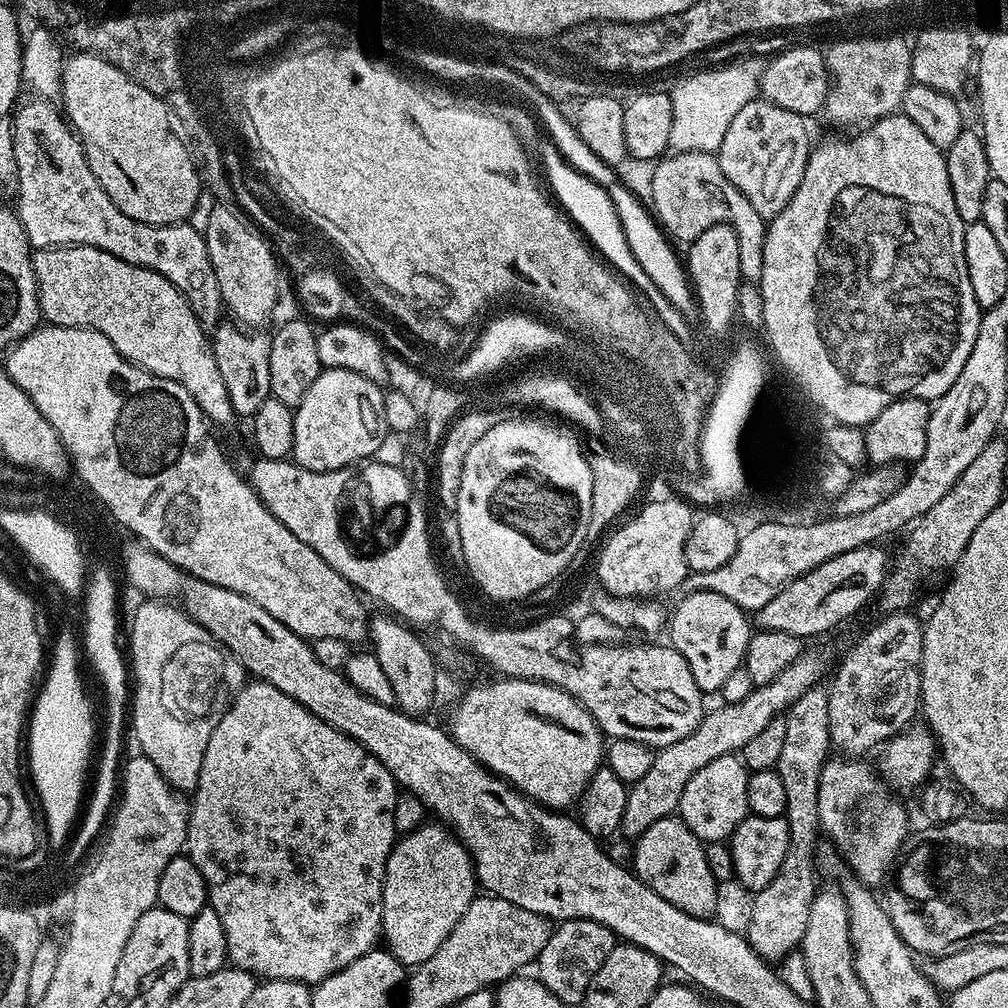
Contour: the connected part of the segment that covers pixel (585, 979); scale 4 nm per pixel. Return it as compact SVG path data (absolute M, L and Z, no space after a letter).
M593 920L559 921L549 931L546 946L542 946L539 956L534 961L535 979L540 980L542 986L546 986L546 990L550 990L550 994L554 994L554 998L558 998L565 1006L583 1005L584 995L590 986L590 978L594 978L594 974L598 974L598 966L602 966L602 962L606 962L606 954L610 954L610 950L614 950L617 943L617 936L606 926L602 926L602 922Z

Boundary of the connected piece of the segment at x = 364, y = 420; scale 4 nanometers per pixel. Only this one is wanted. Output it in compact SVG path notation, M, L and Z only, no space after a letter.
M325 368L306 398L297 404L294 418L294 446L291 459L298 466L315 472L333 472L367 461L388 432L384 417L384 392L381 385L350 370Z

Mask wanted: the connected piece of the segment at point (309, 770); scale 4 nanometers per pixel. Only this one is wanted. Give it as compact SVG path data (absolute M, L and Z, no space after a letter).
M253 679L245 683L226 710L222 722L214 726L210 742L206 742L202 770L198 774L196 790L190 796L186 841L186 855L194 862L194 866L198 866L208 887L208 904L226 929L226 950L231 967L246 970L261 981L293 980L315 986L330 978L330 974L338 974L338 970L350 966L350 962L358 962L358 958L373 951L381 943L386 862L398 839L394 826L394 802L397 795L398 785L390 770L386 770L386 766L382 766L382 762L378 762L378 758L374 758L374 754L367 752L354 738L322 722L322 718L310 714L306 706L294 702L294 698L282 694L282 690L270 686L265 680Z

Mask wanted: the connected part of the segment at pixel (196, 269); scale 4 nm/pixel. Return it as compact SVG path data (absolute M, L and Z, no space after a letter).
M29 98L30 100L17 103L14 111L11 113L10 121L12 125L13 134L13 150L14 162L16 163L16 172L14 177L14 184L17 184L20 189L16 192L16 204L14 203L14 211L20 217L24 233L28 239L28 243L32 245L33 249L37 248L66 248L69 244L81 244L82 246L94 246L98 250L106 250L110 254L114 254L118 258L122 258L131 264L137 264L143 268L154 270L158 274L162 274L167 278L177 290L188 300L188 305L194 310L194 314L198 318L198 322L206 330L211 330L221 323L222 303L219 292L218 279L215 278L214 268L211 266L210 258L207 256L207 244L204 241L204 233L199 227L191 228L191 223L185 222L183 224L143 224L134 218L130 218L126 214L122 214L118 210L118 206L114 206L114 202L110 202L110 194L106 194L106 190L102 190L102 186L98 182L98 178L94 178L94 170L90 170L90 166L84 157L84 148L80 145L80 137L72 131L67 119L62 115L61 109L57 107L51 99Z

